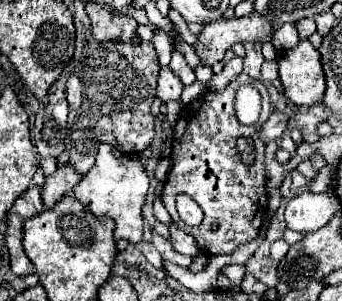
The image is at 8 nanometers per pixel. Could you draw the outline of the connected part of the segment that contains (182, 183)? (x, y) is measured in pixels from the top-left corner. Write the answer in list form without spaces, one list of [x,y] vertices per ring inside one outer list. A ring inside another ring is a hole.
[[[241,73],[223,91],[219,93],[207,91],[203,97],[193,101],[177,119],[173,151],[171,151],[173,165],[165,181],[163,203],[173,223],[191,233],[207,255],[231,255],[237,247],[253,241],[259,235],[259,229],[263,225],[263,215],[267,209],[267,191],[265,191],[265,165],[263,165],[265,143],[257,139],[257,129],[267,121],[271,111],[273,109],[265,85]],[[253,83],[261,93],[261,115],[255,125],[243,125],[235,115],[235,95],[239,87]],[[241,135],[257,139],[257,143],[253,143],[255,161],[251,165],[243,163],[237,151],[237,139]],[[177,193],[187,193],[193,201],[197,201],[197,205],[203,209],[205,215],[201,225],[189,227],[181,221],[175,209]],[[213,223],[219,227],[217,231],[211,231]]]

